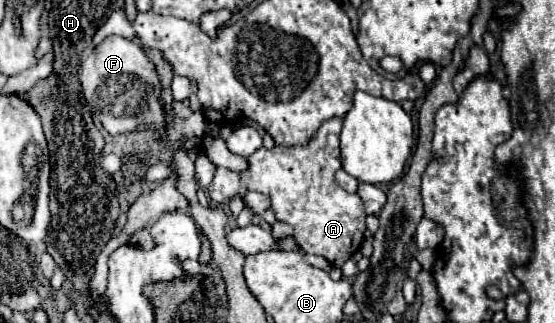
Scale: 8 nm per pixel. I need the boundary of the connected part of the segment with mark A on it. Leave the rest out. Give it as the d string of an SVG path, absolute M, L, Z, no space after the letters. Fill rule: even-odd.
M333 117L321 125L307 147L261 147L249 157L247 173L233 173L219 167L207 197L213 203L227 205L231 197L243 191L257 191L271 199L275 219L287 221L295 229L295 239L305 253L325 257L333 267L341 267L363 243L365 209L357 193L347 193L335 181L335 171L341 167L339 131L341 119Z

